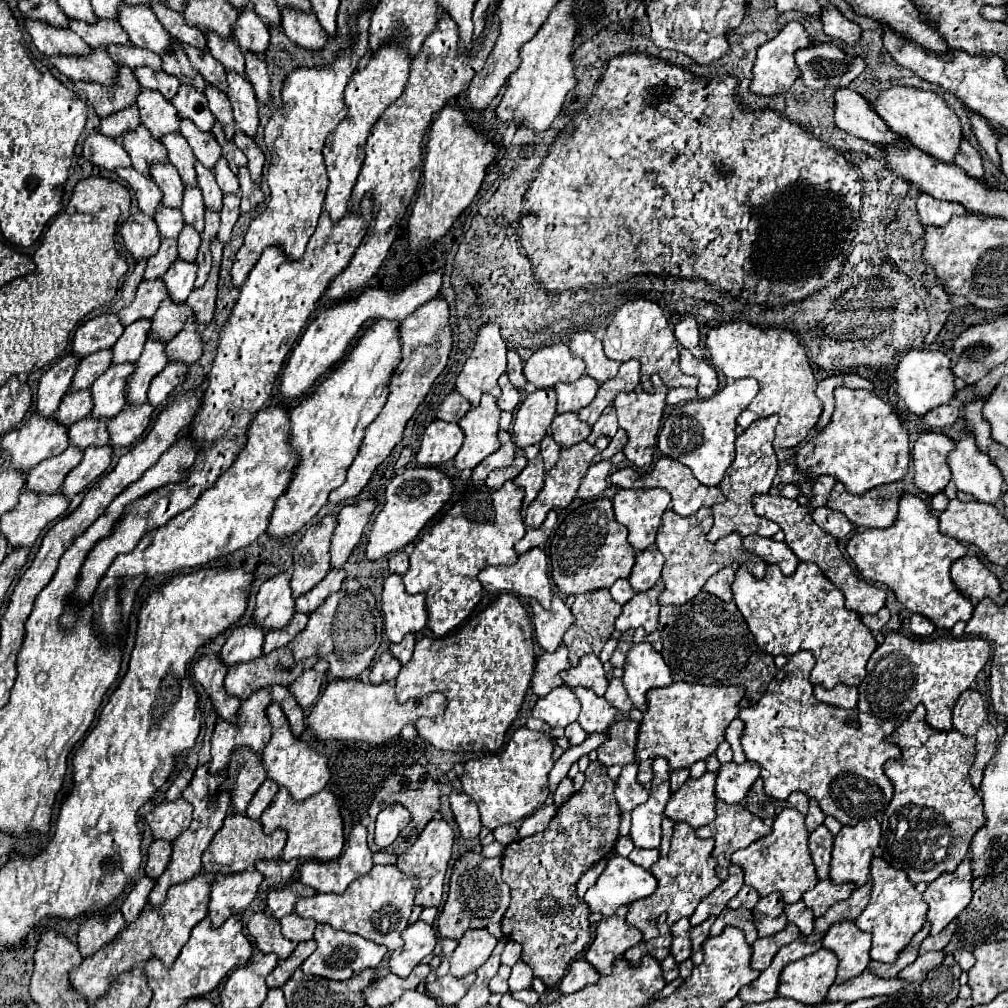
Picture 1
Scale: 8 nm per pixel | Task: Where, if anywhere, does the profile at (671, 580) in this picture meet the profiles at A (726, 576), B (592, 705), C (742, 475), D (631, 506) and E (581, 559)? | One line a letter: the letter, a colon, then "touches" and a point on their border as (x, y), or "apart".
A: touches (715, 573)
B: apart
C: touches (721, 537)
D: touches (660, 526)
E: apart

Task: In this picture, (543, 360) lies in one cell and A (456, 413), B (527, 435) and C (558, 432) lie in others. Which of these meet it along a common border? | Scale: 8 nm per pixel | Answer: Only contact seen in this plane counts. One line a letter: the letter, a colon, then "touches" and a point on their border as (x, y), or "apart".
A: apart
B: touches (545, 388)
C: apart

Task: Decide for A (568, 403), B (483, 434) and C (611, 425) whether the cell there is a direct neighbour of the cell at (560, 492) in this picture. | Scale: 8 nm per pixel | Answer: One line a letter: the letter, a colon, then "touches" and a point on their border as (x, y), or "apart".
A: apart
B: apart
C: touches (597, 439)

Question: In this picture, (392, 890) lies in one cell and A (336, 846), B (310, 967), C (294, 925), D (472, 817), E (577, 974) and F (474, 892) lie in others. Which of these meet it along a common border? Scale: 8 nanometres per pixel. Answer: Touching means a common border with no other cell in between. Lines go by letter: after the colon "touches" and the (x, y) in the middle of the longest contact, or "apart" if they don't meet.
A: apart
B: touches (355, 934)
C: touches (305, 917)
D: apart
E: apart
F: apart

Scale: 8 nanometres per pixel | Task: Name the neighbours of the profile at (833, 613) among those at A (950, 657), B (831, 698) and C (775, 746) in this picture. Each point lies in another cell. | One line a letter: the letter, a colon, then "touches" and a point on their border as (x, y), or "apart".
A: touches (866, 664)
B: touches (831, 687)
C: touches (813, 662)

